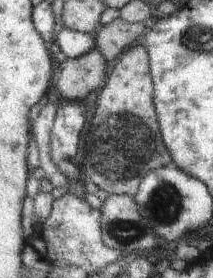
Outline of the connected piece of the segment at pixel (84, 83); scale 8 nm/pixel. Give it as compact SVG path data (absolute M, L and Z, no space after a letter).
M96 49L82 57L68 58L61 64L61 73L56 81L56 89L65 101L81 102L88 93L104 87L106 63Z

